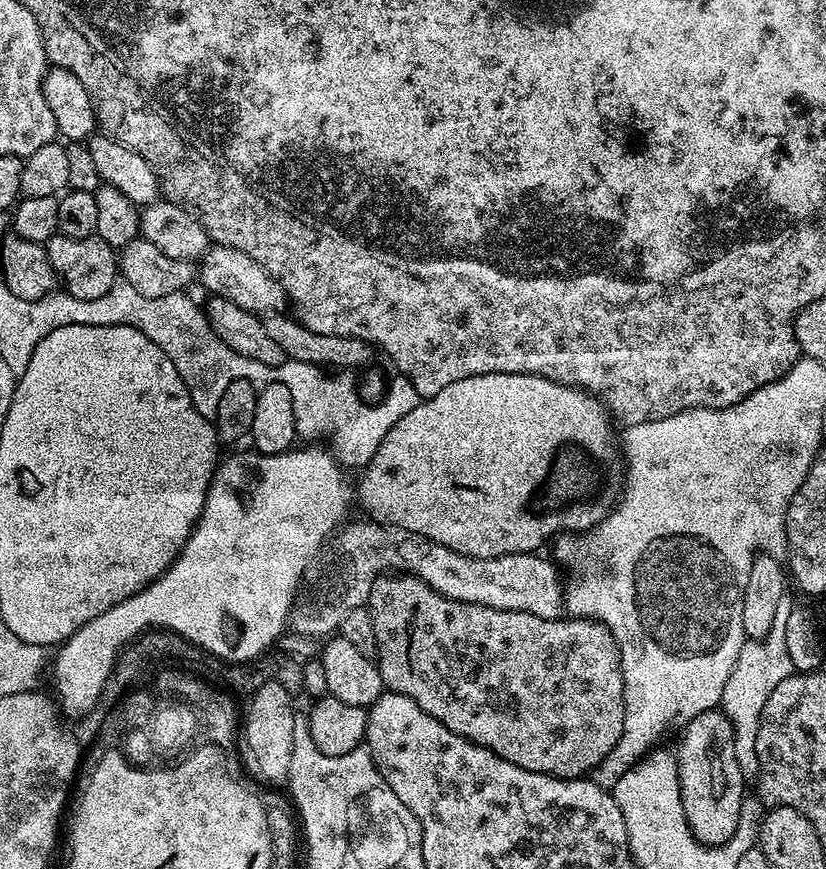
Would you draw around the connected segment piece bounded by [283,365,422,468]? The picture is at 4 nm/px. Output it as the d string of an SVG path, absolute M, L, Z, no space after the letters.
M305 365L303 368L296 368L292 378L283 379L284 385L290 390L290 398L293 399L295 430L301 439L332 434L333 455L345 467L365 466L398 419L416 409L422 399L414 390L413 384L405 376L398 374L393 381L391 379L387 383L382 400L374 407L359 398L353 381L348 381L344 374L338 374L342 376L328 382L320 380L316 384L314 372L316 370L313 365Z

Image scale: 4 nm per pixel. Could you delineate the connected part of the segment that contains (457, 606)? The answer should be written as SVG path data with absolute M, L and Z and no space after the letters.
M407 574L377 576L369 587L366 607L370 614L370 622L374 622L375 659L384 679L385 689L410 698L423 712L442 722L442 726L446 726L454 734L474 744L483 744L494 754L506 758L506 762L522 766L531 772L541 772L547 776L561 778L580 778L591 773L604 761L606 754L614 750L624 725L624 671L620 668L620 652L616 648L616 639L604 624L591 618L547 620L528 612L498 610L467 604L461 600L451 600L438 594L417 576Z

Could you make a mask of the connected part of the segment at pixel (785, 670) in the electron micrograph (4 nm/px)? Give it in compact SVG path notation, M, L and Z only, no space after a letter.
M787 599L778 602L778 614L774 614L772 628L762 640L748 640L738 654L738 662L734 662L734 670L730 670L730 678L726 678L726 686L722 690L719 707L724 717L732 723L734 746L740 768L749 773L748 764L752 764L752 752L756 743L752 740L752 728L760 729L760 716L764 712L766 702L778 686L778 682L793 675L792 659L786 650L786 622L793 610L793 605Z

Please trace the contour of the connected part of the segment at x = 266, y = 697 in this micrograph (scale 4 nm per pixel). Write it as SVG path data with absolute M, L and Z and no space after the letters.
M269 680L251 693L252 701L248 704L248 713L242 716L242 740L248 743L248 756L252 759L252 768L264 780L272 784L289 783L290 758L294 742L298 739L296 732L296 712L292 709L293 693L287 692L278 682Z

